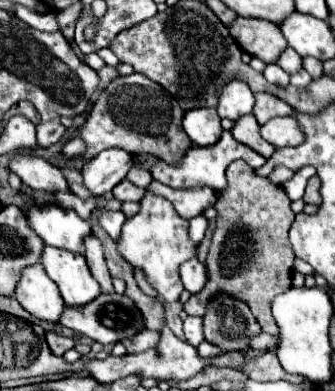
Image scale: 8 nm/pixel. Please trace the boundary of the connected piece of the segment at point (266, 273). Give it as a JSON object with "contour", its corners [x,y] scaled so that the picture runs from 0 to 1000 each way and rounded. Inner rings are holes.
{"contour":[[[701,409],[678,430],[678,460],[684,476],[666,496],[654,496],[642,522],[654,552],[618,655],[624,721],[594,752],[564,762],[546,793],[570,808],[606,808],[618,798],[618,772],[642,752],[666,747],[737,772],[785,849],[833,854],[833,834],[821,834],[821,813],[809,803],[809,772],[827,752],[869,737],[881,670],[881,650],[857,609],[863,578],[881,563],[863,527],[869,512],[839,476],[815,471],[803,455],[767,450],[725,409]]]}

